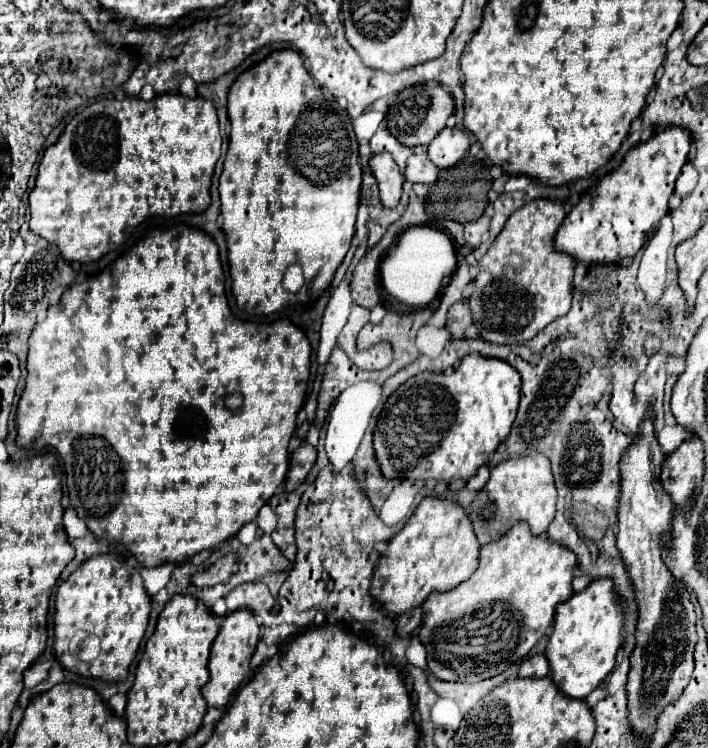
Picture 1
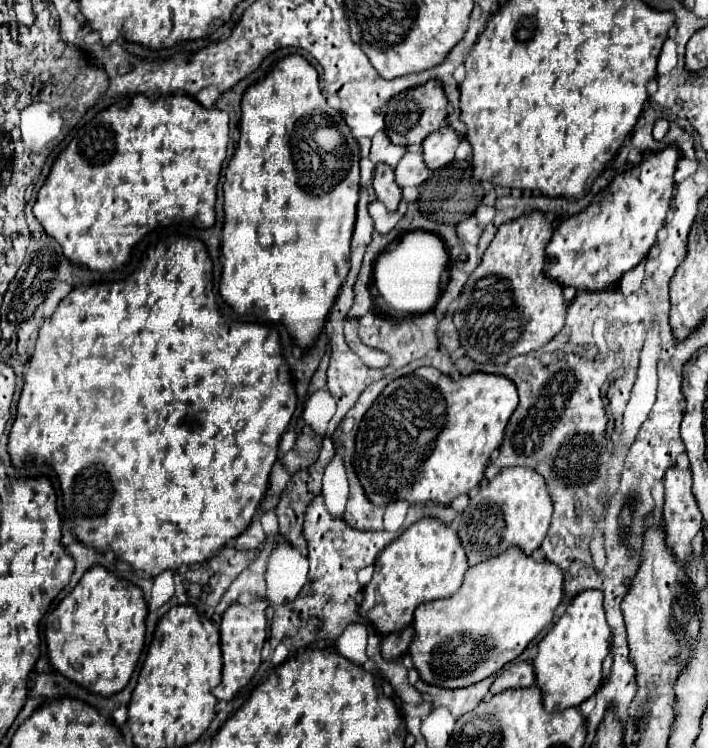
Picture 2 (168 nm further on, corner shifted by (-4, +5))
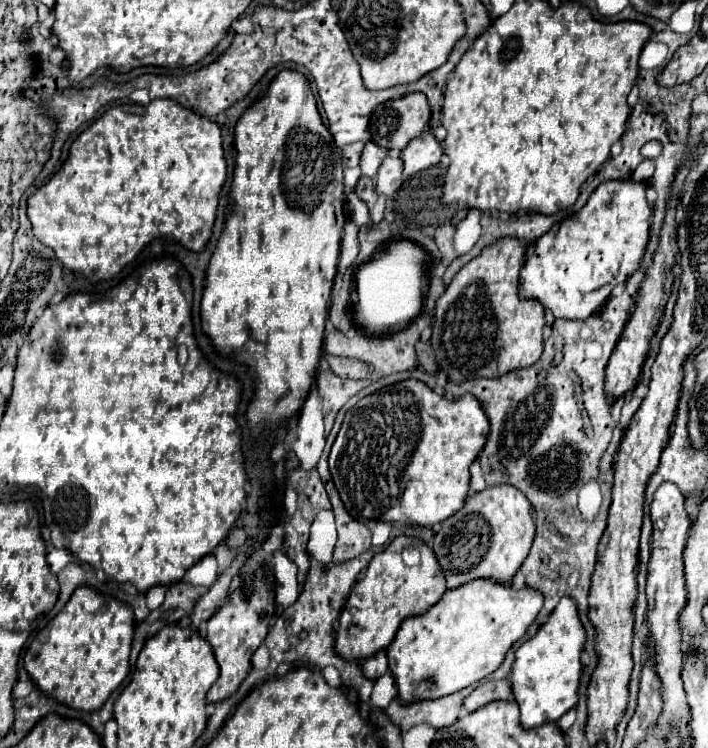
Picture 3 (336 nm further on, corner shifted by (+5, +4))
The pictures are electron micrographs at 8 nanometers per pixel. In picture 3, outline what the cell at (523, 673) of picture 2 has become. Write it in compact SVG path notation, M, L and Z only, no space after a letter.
M483 681L475 687L475 691L471 695L465 697L463 709L465 709L465 713L471 713L491 701L509 701L509 699L511 699L509 681Z

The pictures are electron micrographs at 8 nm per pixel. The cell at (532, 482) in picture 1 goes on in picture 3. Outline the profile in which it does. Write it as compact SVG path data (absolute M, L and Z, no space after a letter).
M495 485L469 495L465 507L435 529L431 549L445 573L447 589L457 589L473 579L509 583L525 561L533 537L535 519L531 515L531 503L513 485Z

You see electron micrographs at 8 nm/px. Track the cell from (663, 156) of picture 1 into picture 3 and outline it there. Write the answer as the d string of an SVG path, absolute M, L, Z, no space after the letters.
M625 179L625 181L605 181L601 183L589 197L587 205L577 211L575 215L559 221L537 239L535 249L527 255L525 265L521 269L521 285L519 285L519 297L521 299L535 299L543 305L545 311L551 311L557 319L569 319L569 321L583 321L599 311L601 305L609 299L613 287L617 283L625 283L627 277L639 269L647 239L649 239L649 219L651 209L645 199L647 185Z

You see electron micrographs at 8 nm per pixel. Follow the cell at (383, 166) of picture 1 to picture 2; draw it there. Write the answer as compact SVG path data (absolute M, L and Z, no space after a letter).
M376 164L374 170L374 182L372 182L374 190L376 190L376 198L386 204L388 210L396 210L398 202L402 198L402 190L394 180L394 170L388 164Z

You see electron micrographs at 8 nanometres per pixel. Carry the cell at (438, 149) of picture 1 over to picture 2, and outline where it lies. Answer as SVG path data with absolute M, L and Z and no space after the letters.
M442 126L440 130L436 130L434 134L430 134L424 142L422 142L422 150L424 150L424 162L430 170L442 168L448 162L454 160L456 148L460 144L460 136L456 134L456 130L452 130L450 126Z

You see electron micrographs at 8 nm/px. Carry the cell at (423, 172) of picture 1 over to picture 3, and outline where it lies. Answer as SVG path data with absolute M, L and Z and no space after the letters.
M387 155L377 171L375 191L389 197L403 185L403 167L399 155Z

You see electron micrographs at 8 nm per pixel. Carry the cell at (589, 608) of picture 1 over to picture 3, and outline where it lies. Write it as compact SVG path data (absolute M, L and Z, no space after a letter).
M571 597L557 603L547 623L535 637L525 641L515 651L515 661L509 673L513 701L521 711L521 727L533 729L549 721L557 721L563 713L575 707L581 679L581 653L585 645L585 629L577 615L577 605Z

